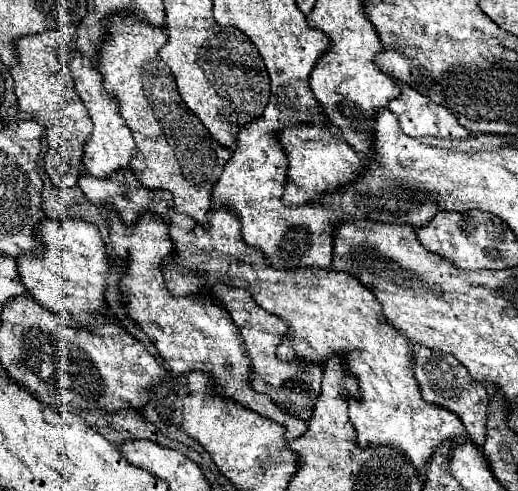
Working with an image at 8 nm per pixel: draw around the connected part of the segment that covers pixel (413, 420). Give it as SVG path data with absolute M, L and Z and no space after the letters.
M132 170L118 172L114 180L94 180L94 176L86 176L86 172L82 172L78 186L90 202L114 206L126 224L134 224L138 212L142 210L152 210L166 222L172 218L168 228L178 252L172 262L164 266L166 286L172 296L190 296L202 290L204 284L214 282L250 288L250 294L258 306L290 324L292 334L278 346L278 358L282 362L298 366L302 362L296 358L304 356L310 364L320 364L332 354L346 356L350 362L350 374L358 380L362 392L362 400L348 402L350 420L356 428L360 446L396 446L416 470L422 470L432 458L436 446L444 440L468 436L456 414L422 400L414 378L412 346L404 344L404 336L388 326L376 296L372 296L364 284L358 284L358 278L330 268L274 270L258 248L244 242L240 218L232 214L230 208L212 208L204 228L194 218L168 208L168 204L172 204L170 192L142 188Z

